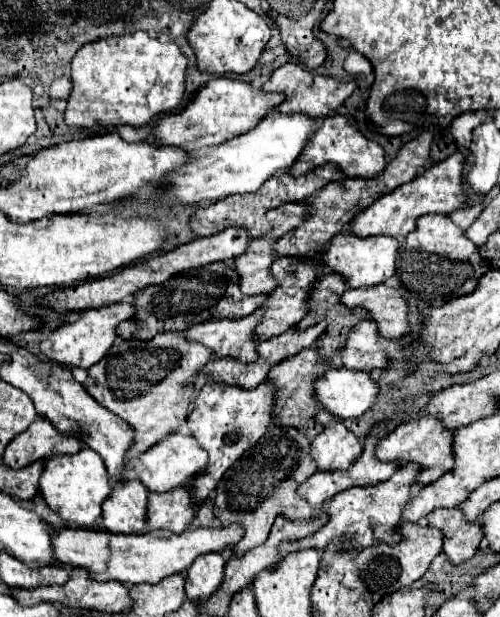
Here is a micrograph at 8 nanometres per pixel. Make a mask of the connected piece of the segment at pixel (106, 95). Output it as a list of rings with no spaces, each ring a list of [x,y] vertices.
[[[139,30],[133,34],[103,38],[91,44],[85,44],[77,50],[77,54],[71,60],[71,94],[67,98],[65,108],[65,122],[69,126],[77,128],[93,128],[93,126],[145,126],[153,118],[173,112],[183,102],[185,92],[185,68],[187,58],[181,54],[179,46],[175,42],[161,44],[157,38],[151,38],[147,32]]]

